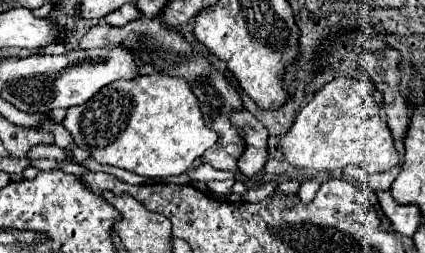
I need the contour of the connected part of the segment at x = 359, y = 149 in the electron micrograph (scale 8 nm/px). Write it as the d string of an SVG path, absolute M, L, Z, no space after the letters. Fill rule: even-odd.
M336 78L324 84L296 114L292 128L280 140L280 148L292 166L318 172L338 172L348 164L358 164L368 174L374 174L386 172L400 162L390 130L374 104L374 90L364 82L350 78Z

